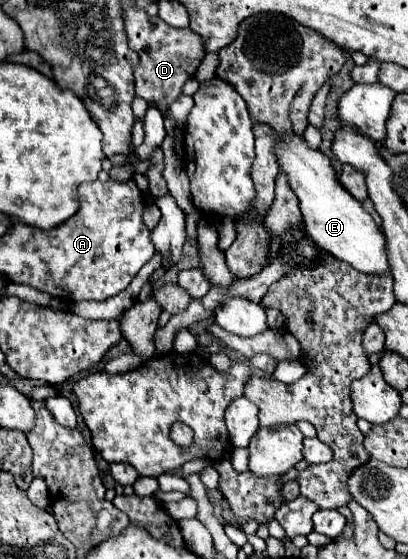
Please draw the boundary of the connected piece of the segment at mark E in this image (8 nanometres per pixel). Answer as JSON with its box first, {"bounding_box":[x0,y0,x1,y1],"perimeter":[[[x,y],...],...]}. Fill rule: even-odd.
{"bounding_box":[277,135,391,275],"perimeter":[[[277,135],[277,161],[279,167],[287,173],[289,185],[299,197],[299,207],[303,213],[303,221],[311,239],[337,257],[339,261],[349,263],[353,269],[365,275],[385,275],[391,273],[391,265],[385,251],[385,233],[373,217],[363,209],[355,197],[351,197],[343,185],[339,185],[335,169],[331,167],[329,159],[315,149],[309,149],[303,137]]]}

